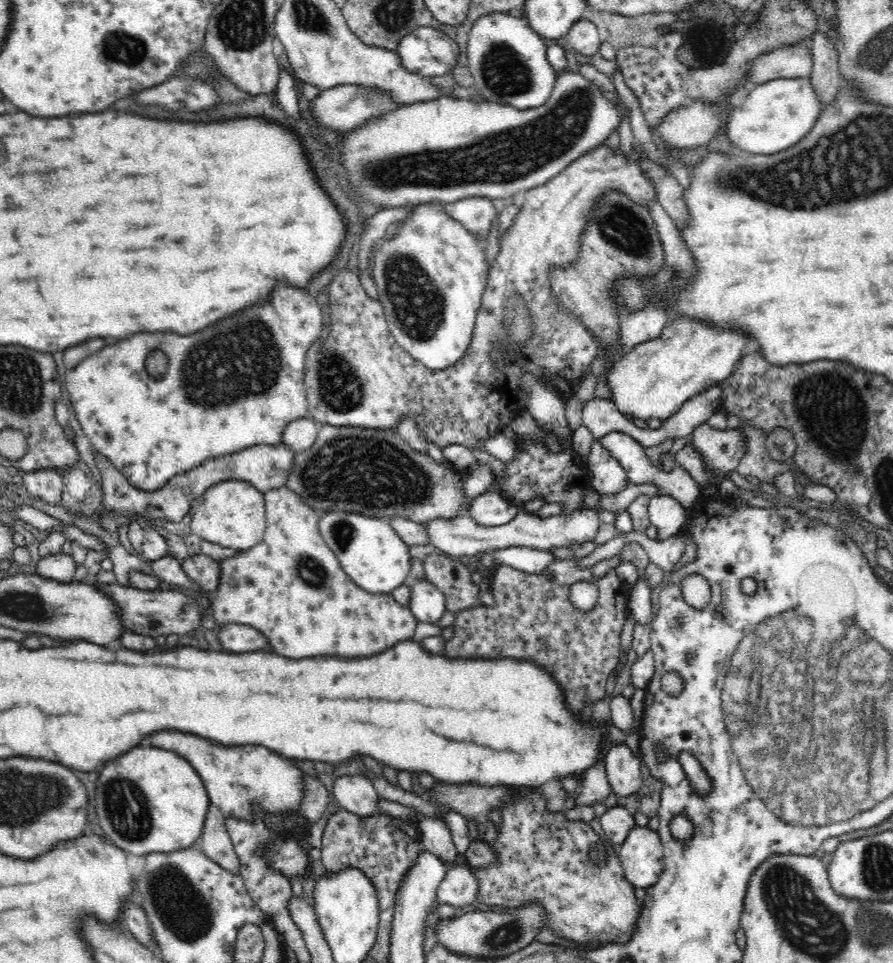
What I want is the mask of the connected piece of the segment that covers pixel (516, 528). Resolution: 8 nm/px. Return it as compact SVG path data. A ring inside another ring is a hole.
M586 508L574 512L560 512L543 519L536 514L520 512L508 524L493 527L478 524L470 514L461 514L456 518L428 521L424 532L429 536L429 542L444 551L445 556L462 560L508 547L530 547L553 552L557 548L573 549L585 542L594 542L602 523L600 511Z

